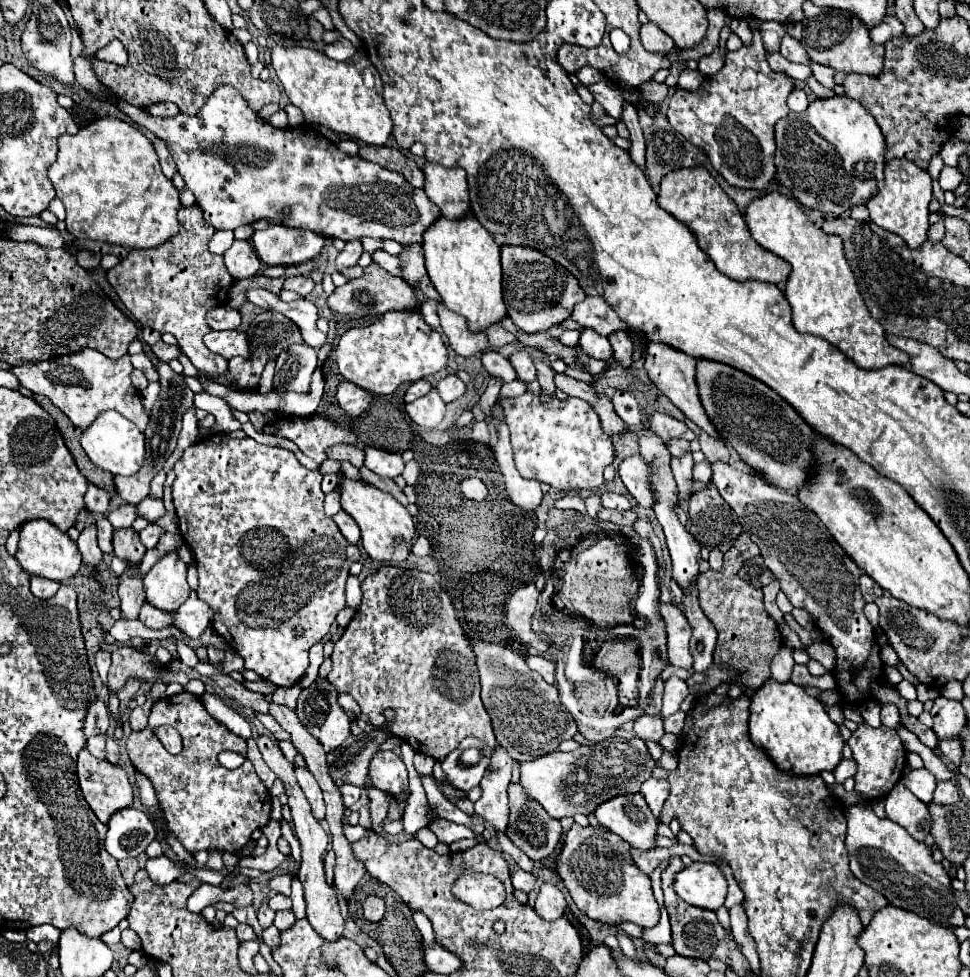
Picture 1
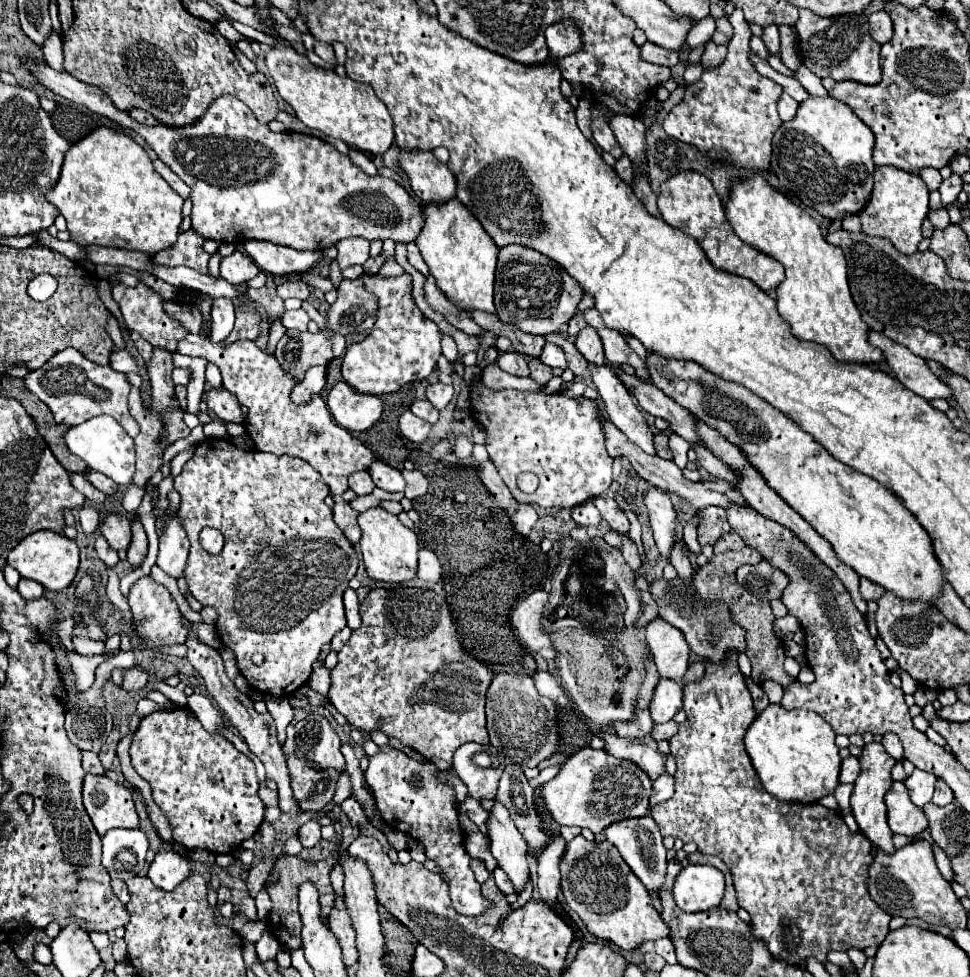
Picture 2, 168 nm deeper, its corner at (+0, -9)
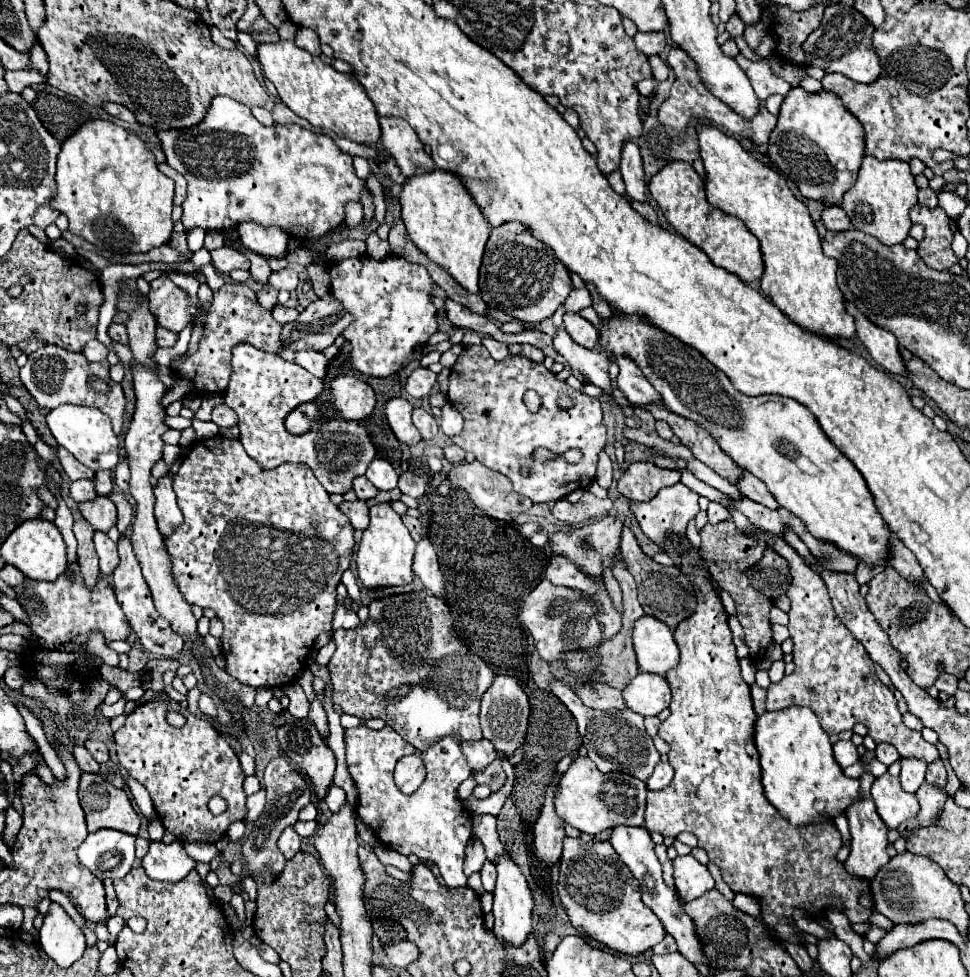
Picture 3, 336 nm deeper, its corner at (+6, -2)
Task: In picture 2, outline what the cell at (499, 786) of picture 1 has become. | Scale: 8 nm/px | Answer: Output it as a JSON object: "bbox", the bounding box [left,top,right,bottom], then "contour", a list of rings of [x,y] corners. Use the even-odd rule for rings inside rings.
{"bbox":[487,803,529,893],"contour":[[[497,803],[489,811],[487,819],[487,837],[491,845],[491,853],[497,859],[499,867],[509,875],[517,893],[523,889],[529,877],[529,863],[527,863],[527,843],[513,825],[509,811],[505,805]]]}

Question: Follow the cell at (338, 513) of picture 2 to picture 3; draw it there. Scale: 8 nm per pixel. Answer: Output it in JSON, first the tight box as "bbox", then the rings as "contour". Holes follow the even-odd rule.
{"bbox":[339,500,369,530],"contour":[[[361,500],[343,502],[339,508],[341,508],[341,512],[347,514],[347,518],[351,520],[355,530],[365,530],[367,528],[367,524],[369,524],[369,506],[365,502],[361,502]]]}

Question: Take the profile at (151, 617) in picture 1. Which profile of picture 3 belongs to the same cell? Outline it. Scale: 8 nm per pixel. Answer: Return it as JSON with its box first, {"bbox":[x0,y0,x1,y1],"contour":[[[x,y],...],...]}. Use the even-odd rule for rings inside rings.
{"bbox":[113,534,183,658],"contour":[[[121,534],[119,542],[117,542],[117,548],[119,548],[121,562],[119,562],[117,570],[113,572],[113,588],[115,588],[117,602],[123,608],[133,632],[137,634],[143,650],[147,650],[151,654],[157,654],[157,656],[163,656],[163,658],[177,656],[181,652],[181,648],[183,648],[183,640],[179,640],[179,636],[175,636],[171,624],[167,624],[167,620],[163,620],[163,616],[159,616],[159,612],[155,610],[151,590],[147,588],[147,582],[143,580],[139,560],[137,560],[137,556],[133,552],[133,546],[131,546],[131,540],[129,540],[127,534]]]}

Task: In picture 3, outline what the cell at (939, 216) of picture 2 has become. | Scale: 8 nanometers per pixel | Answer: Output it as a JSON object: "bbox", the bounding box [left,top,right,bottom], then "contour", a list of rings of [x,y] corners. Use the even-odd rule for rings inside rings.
{"bbox":[919,188,937,208],"contour":[[[921,188],[919,190],[919,204],[935,208],[937,206],[937,194],[931,188]]]}

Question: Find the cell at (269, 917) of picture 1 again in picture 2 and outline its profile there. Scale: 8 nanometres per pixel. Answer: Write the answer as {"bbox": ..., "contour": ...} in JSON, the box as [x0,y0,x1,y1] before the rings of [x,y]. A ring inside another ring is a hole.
{"bbox":[257,927,279,961],"contour":[[[267,927],[261,935],[261,939],[257,941],[257,955],[261,961],[267,961],[267,959],[275,959],[277,955],[277,949],[279,949],[279,941],[275,939],[275,935],[271,933],[271,929]]]}

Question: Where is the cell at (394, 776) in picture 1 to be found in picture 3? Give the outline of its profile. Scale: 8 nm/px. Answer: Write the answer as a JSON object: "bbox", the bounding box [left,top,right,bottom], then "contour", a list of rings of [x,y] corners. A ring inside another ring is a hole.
{"bbox":[345,726,473,888],"contour":[[[365,726],[345,730],[347,770],[359,792],[359,820],[367,824],[373,834],[391,850],[403,856],[415,854],[419,860],[431,860],[437,864],[447,888],[467,884],[463,860],[467,842],[473,836],[471,816],[457,796],[459,784],[471,776],[471,768],[467,768],[467,760],[461,752],[461,742],[463,740],[459,736],[443,736],[443,740],[427,748],[421,754],[427,776],[423,784],[407,796],[395,786],[393,770],[397,760],[407,754],[415,754],[415,748],[407,744],[391,726],[385,726],[383,730],[369,730]]]}

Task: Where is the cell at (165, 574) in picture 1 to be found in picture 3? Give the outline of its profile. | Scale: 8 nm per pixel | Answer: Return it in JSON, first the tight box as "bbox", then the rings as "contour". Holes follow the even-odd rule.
{"bbox":[153,458,183,536],"contour":[[[181,458],[175,460],[169,466],[169,472],[157,480],[157,486],[153,488],[155,492],[155,520],[159,526],[159,532],[163,536],[169,536],[181,522],[183,522],[183,514],[177,508],[177,498],[173,492],[173,478],[175,472],[179,470]]]}

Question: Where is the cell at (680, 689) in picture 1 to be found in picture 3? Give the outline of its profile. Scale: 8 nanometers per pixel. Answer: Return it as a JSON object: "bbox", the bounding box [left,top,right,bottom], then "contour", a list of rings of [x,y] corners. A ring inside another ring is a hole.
{"bbox":[623,672,671,716],"contour":[[[639,672],[625,688],[623,688],[625,706],[641,716],[657,716],[671,702],[669,684],[659,674],[643,674]]]}

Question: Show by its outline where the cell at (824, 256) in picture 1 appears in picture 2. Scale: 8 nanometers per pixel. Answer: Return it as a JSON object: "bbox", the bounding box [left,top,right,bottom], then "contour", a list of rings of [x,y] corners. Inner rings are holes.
{"bbox":[725,175,885,365],"contour":[[[761,175],[733,185],[725,213],[747,245],[771,255],[785,267],[785,281],[777,287],[777,309],[795,337],[829,347],[833,357],[843,363],[873,365],[885,361],[885,353],[869,345],[869,327],[851,299],[845,255],[825,241],[815,219],[775,191]]]}

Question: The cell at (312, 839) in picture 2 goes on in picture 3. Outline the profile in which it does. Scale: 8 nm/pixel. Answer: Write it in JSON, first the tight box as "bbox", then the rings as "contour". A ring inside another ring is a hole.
{"bbox":[279,828,301,860],"contour":[[[285,828],[283,834],[279,836],[279,850],[283,852],[283,856],[287,860],[291,860],[297,852],[299,852],[299,846],[301,846],[301,838],[295,834],[293,828]]]}

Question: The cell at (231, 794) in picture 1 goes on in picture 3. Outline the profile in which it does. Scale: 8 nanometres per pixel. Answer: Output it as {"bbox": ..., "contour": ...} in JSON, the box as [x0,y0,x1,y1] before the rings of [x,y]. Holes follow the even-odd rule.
{"bbox":[115,700,247,844],"contour":[[[171,700],[139,704],[115,732],[115,744],[119,764],[147,788],[165,830],[181,842],[215,844],[225,836],[231,822],[243,820],[247,796],[243,792],[243,772],[237,754],[219,730],[191,714],[185,706]],[[169,710],[183,712],[187,724],[183,728],[169,726],[165,720]],[[215,794],[227,802],[227,810],[219,816],[213,816],[207,808],[209,798]]]}

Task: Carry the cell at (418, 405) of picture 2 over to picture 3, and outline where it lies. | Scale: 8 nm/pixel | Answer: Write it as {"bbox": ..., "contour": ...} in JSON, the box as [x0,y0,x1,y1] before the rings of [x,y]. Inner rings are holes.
{"bbox":[413,408,439,442],"contour":[[[415,408],[413,410],[413,424],[419,430],[423,442],[431,440],[439,432],[439,426],[437,426],[435,418],[427,410],[423,410],[423,408]]]}

